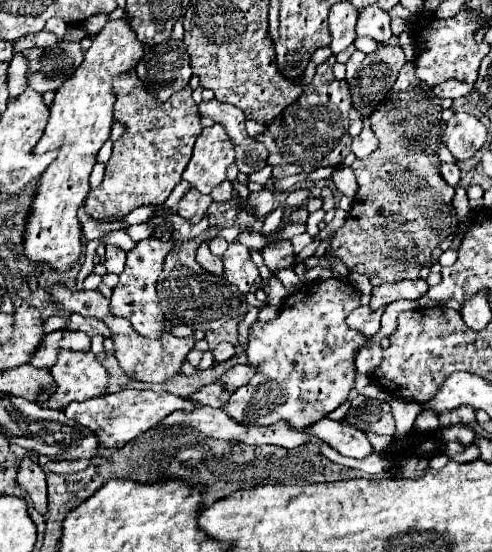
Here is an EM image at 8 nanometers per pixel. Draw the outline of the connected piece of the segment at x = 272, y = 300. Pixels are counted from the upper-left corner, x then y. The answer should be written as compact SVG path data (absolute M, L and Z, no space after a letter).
M269 277L269 279L267 279L267 285L269 285L269 293L267 293L265 305L281 307L283 301L285 301L285 297L287 297L287 291L285 291L283 283L281 283L277 277Z

